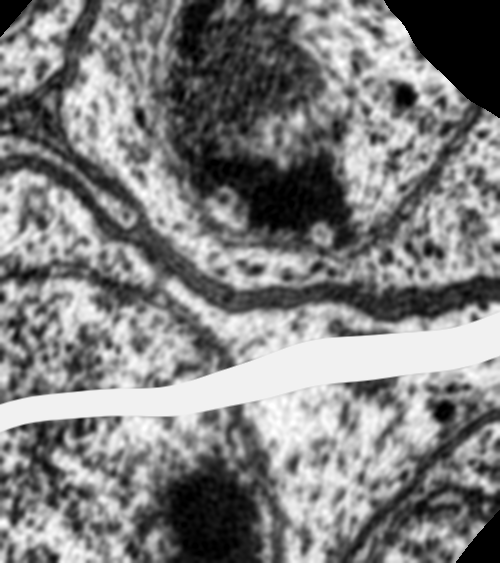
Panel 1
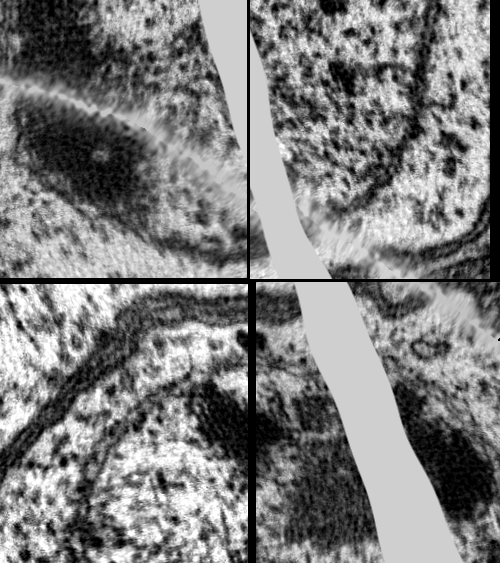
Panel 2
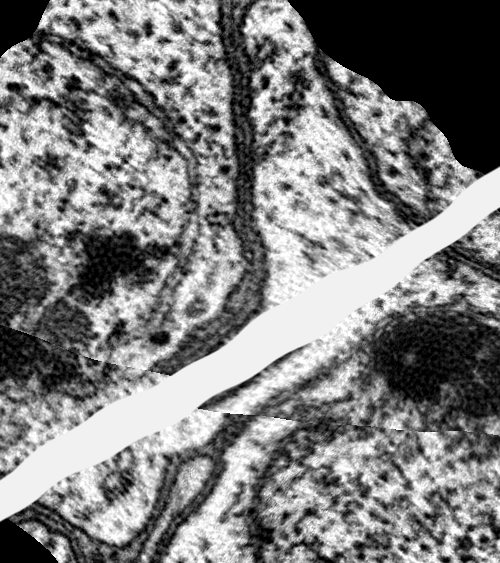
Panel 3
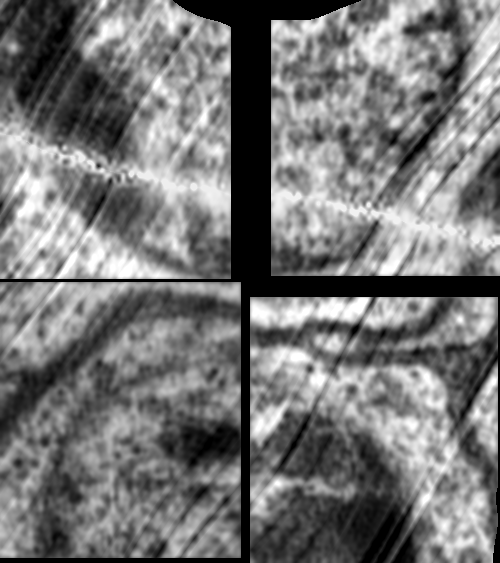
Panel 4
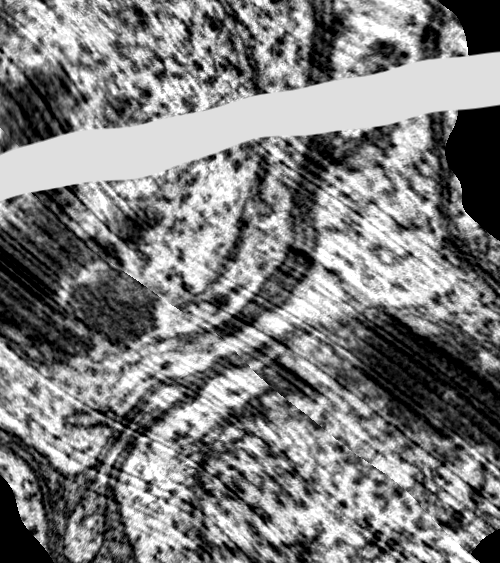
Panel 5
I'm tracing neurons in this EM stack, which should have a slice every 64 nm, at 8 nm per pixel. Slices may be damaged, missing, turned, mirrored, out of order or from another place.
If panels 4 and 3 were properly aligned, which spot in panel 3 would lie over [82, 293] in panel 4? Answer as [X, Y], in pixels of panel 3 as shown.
[298, 237]

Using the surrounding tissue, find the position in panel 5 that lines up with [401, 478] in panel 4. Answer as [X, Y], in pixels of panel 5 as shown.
[30, 345]

